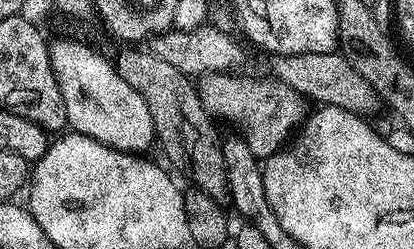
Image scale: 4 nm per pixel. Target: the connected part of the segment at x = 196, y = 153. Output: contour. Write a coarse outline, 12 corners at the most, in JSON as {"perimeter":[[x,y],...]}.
{"perimeter":[[149,48],[119,76],[143,96],[159,142],[185,142],[192,185],[228,207],[218,123],[194,79]]}

